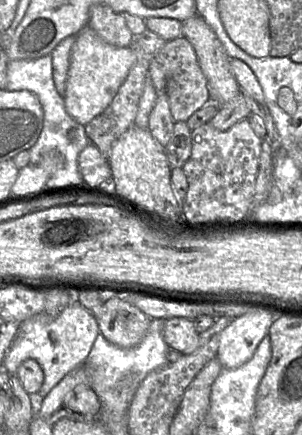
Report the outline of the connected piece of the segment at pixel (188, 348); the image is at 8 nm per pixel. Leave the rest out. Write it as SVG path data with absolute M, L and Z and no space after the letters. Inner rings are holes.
M184 317L166 319L162 335L170 349L183 355L193 353L199 345L199 333L192 319Z

